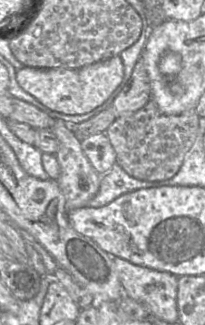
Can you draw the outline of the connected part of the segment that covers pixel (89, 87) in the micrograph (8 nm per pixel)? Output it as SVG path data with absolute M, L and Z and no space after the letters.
M119 56L80 69L38 69L24 66L17 70L20 87L45 108L66 115L82 115L105 103L117 90L124 78L124 64Z

